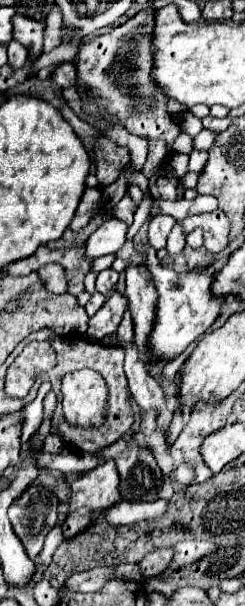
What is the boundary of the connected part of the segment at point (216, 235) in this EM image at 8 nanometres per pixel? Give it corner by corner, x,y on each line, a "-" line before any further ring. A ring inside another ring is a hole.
215,209
211,213
201,213
201,215
191,215
181,221
177,221
185,233
191,233
195,227
201,227
205,233
205,249
211,253
219,253
225,249
229,241
229,221
223,215
223,211

